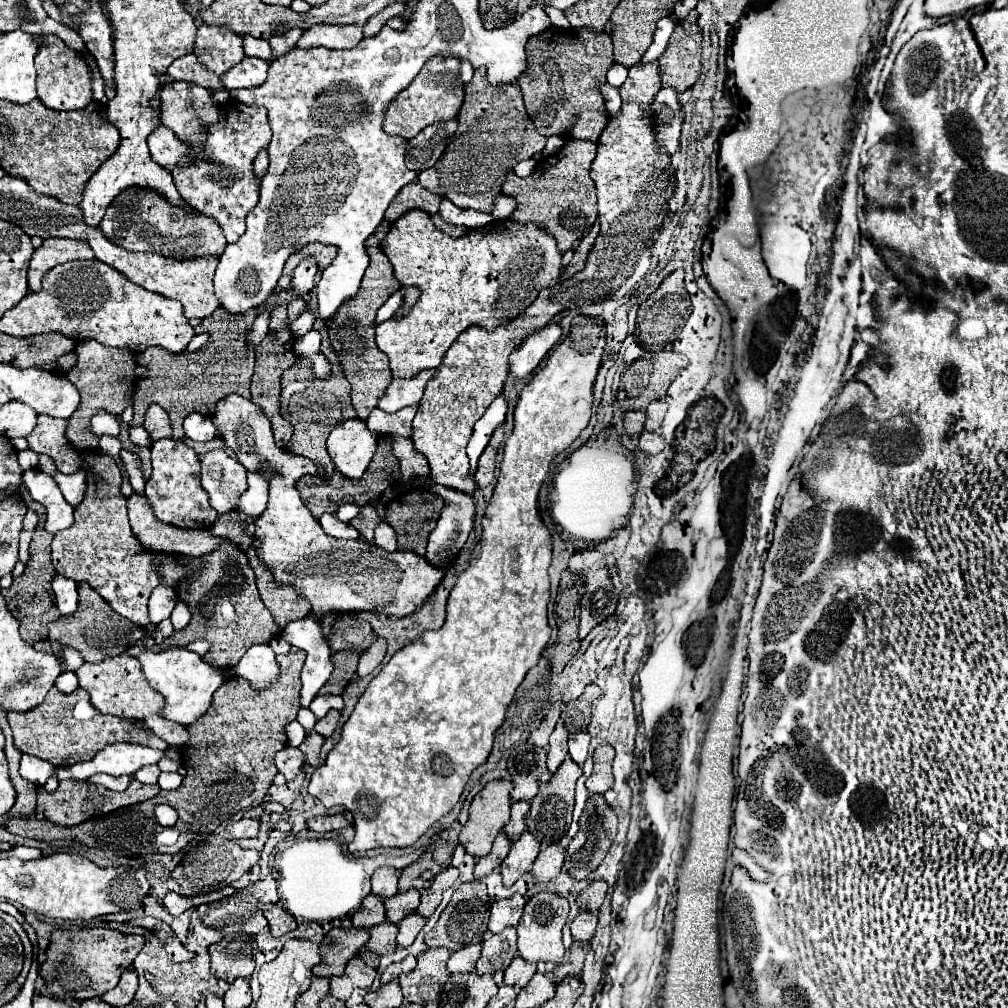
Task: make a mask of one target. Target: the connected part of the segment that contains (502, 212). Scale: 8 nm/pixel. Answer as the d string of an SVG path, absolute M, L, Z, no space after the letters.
M501 195L501 197L497 197L495 199L495 209L493 209L493 219L509 219L509 215L513 213L513 209L515 209L515 201L511 199L511 197L505 197L505 195Z

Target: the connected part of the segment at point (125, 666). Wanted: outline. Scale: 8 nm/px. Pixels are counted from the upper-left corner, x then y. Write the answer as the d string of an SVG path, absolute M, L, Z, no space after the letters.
M123 653L117 657L109 657L101 663L83 663L75 671L75 675L79 677L79 685L91 695L91 703L99 713L117 715L125 719L139 719L149 729L153 729L161 739L165 739L169 745L185 745L185 741L189 741L187 725L177 725L175 721L169 721L159 715L163 705L161 695L143 677L143 669L137 657Z

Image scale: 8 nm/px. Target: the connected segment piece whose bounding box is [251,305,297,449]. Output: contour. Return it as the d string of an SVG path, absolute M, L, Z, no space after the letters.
M283 305L275 307L271 311L271 331L277 331L277 339L271 341L269 337L265 337L261 341L261 345L255 347L255 373L253 373L253 381L251 381L251 401L257 407L261 407L265 417L271 421L273 435L275 435L275 445L285 449L289 439L291 439L291 435L293 435L293 425L279 415L279 393L281 393L279 379L281 379L283 371L289 369L297 361L297 355L293 353L293 343L291 341L295 341L295 337L291 335L291 331L287 327L287 315L285 315L285 307Z

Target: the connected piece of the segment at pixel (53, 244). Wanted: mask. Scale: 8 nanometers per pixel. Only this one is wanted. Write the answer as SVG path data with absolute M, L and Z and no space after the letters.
M43 239L43 245L35 249L29 263L29 289L41 289L41 277L53 265L61 265L73 259L93 259L93 251L87 241L77 239Z

